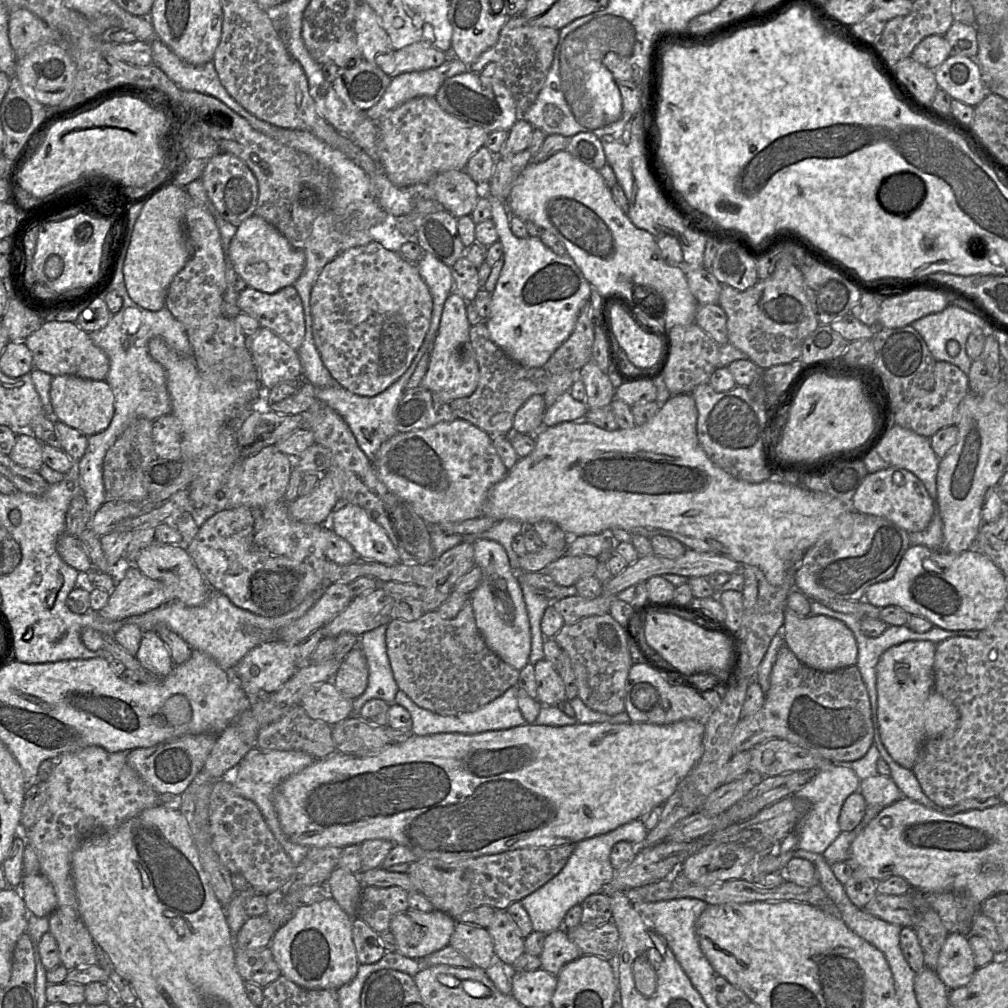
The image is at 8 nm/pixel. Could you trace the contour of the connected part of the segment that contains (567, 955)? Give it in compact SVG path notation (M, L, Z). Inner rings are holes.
M564 928L546 934L540 955L541 968L553 975L558 975L568 963L582 955L579 947L569 938Z

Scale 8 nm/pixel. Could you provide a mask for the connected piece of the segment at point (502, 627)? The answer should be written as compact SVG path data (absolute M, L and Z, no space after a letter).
M477 539L472 544L475 564L482 571L481 582L470 595L476 625L488 648L502 661L520 671L529 663L531 630L518 573L512 568L504 547L498 542Z

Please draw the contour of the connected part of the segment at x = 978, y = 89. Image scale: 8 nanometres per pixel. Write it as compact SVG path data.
M949 56L934 70L934 76L940 89L971 107L976 107L988 94L975 58Z

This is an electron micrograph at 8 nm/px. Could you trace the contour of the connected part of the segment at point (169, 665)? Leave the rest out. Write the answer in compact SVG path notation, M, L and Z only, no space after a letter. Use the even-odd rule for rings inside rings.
M153 630L143 631L135 657L146 670L157 677L167 676L175 665L166 644Z

